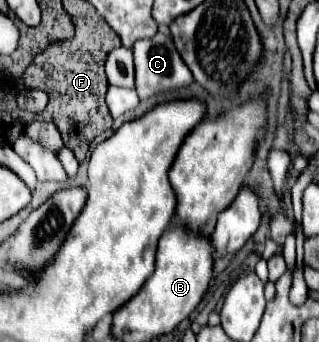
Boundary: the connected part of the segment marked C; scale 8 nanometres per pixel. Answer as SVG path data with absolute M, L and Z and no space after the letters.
M157 33L153 39L135 41L131 51L133 51L133 59L135 59L135 89L139 93L139 99L147 99L161 91L179 89L193 81L193 75L189 71L189 67L185 67L181 55L177 53L173 39L163 33Z

